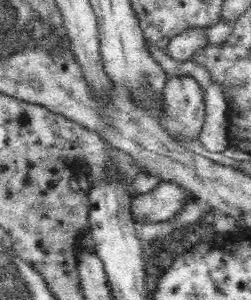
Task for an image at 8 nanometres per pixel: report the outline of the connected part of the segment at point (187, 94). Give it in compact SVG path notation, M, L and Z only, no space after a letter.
M169 76L161 95L165 104L161 125L165 131L171 136L199 138L205 124L205 95L201 83L193 76Z

